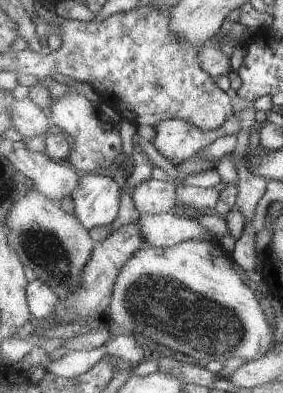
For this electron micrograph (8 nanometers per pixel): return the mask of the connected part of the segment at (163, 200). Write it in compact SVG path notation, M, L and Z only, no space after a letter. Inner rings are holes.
M156 179L138 185L132 199L141 215L172 212L179 205L177 185Z

